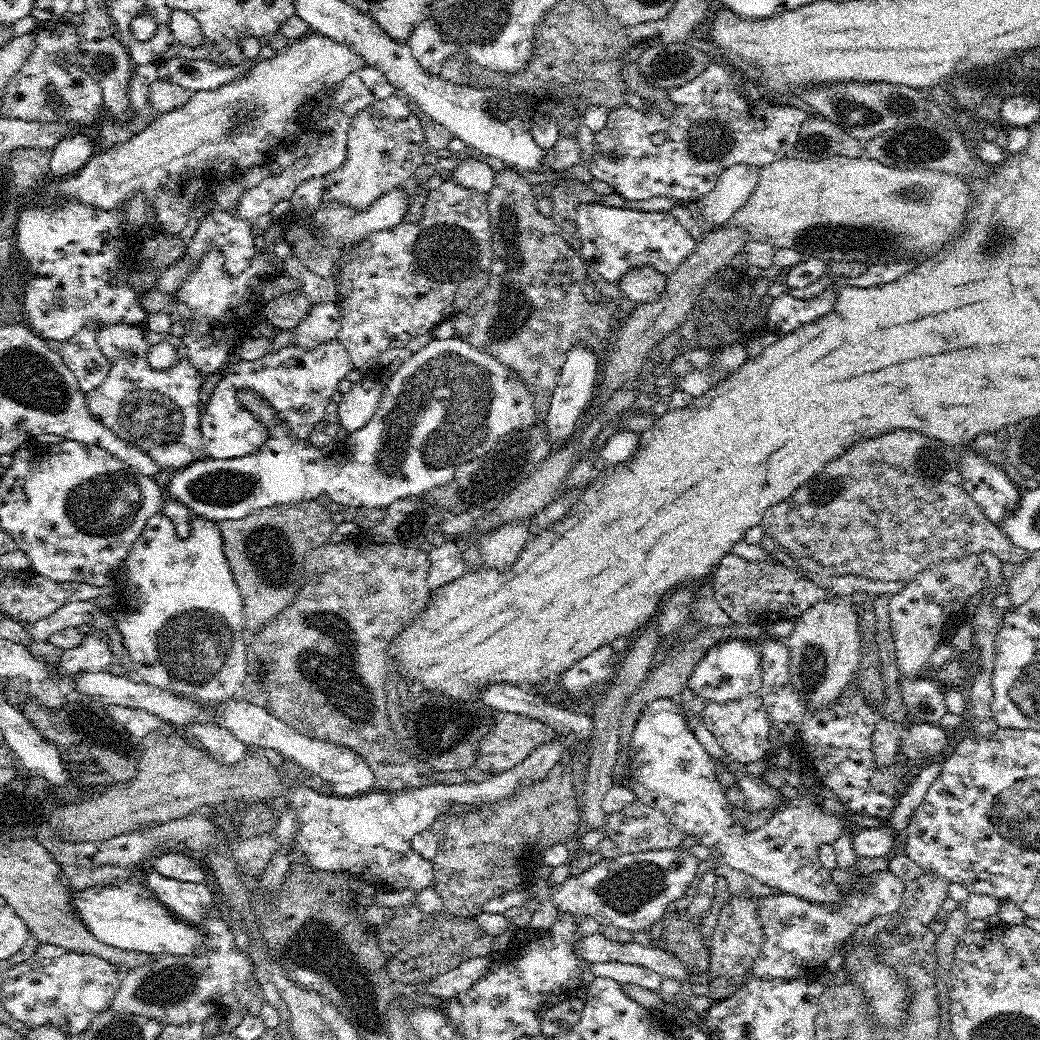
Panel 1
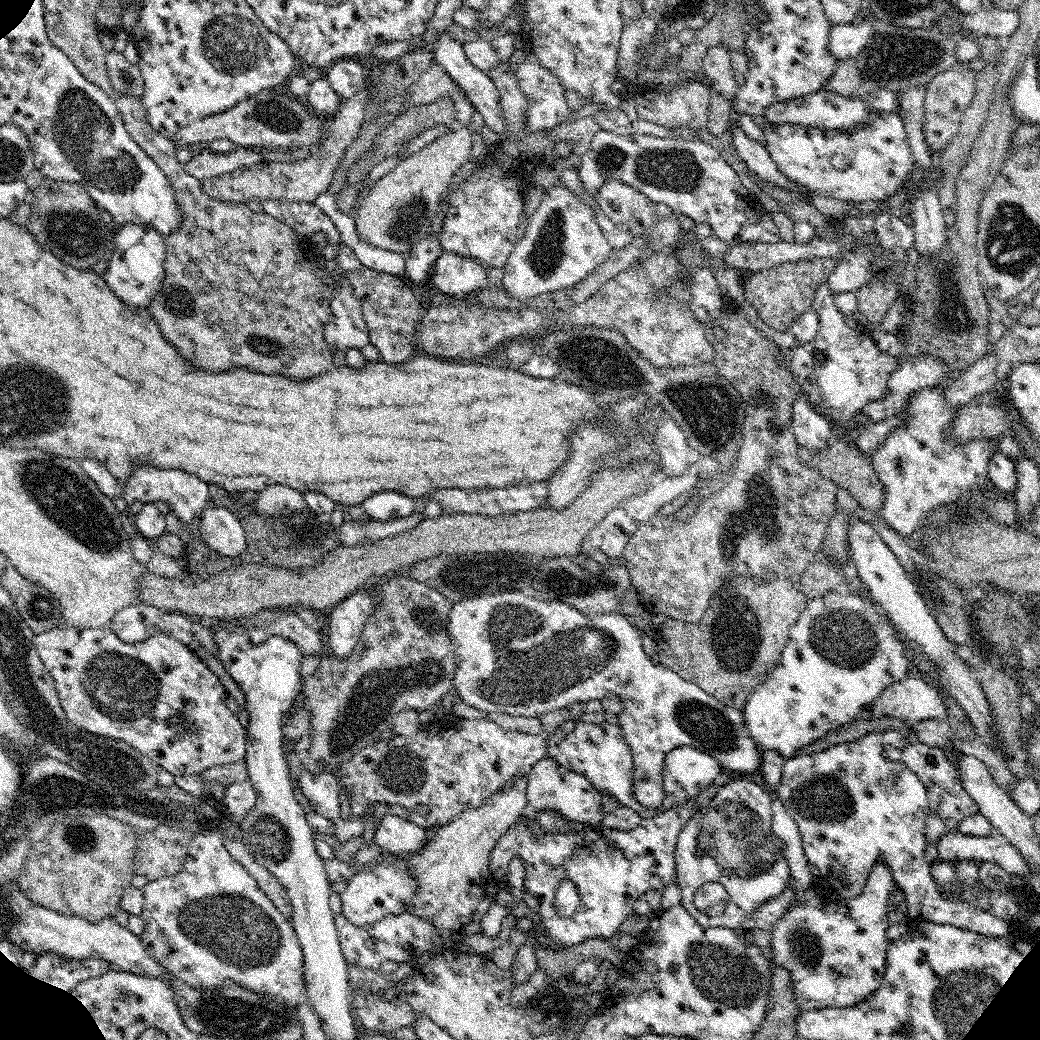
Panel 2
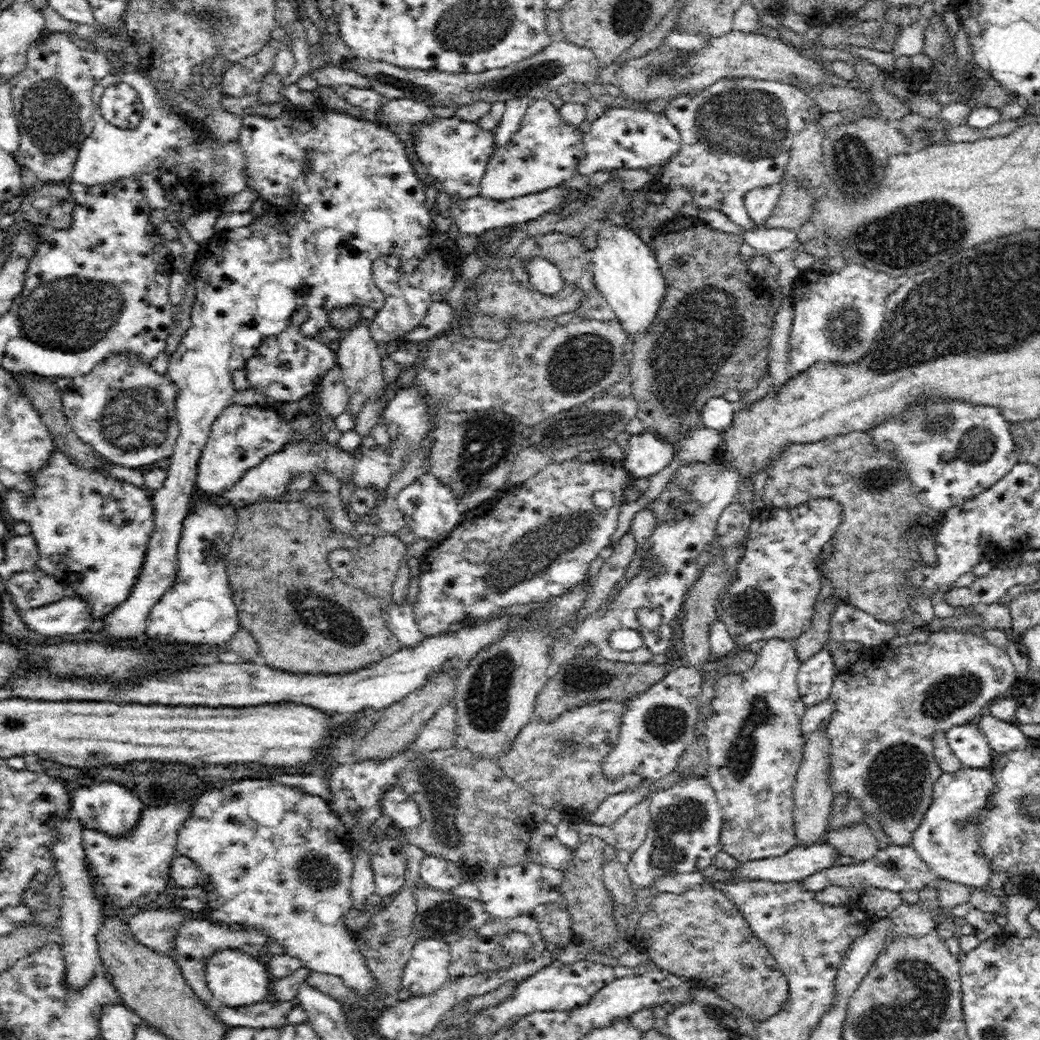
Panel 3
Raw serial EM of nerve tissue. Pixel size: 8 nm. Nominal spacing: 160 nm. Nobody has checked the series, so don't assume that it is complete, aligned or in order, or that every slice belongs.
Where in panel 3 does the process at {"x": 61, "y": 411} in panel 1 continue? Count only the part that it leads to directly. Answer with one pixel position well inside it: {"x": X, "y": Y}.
{"x": 4, "y": 423}

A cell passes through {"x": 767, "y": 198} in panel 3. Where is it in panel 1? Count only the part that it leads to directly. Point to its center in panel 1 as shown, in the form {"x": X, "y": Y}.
{"x": 739, "y": 182}

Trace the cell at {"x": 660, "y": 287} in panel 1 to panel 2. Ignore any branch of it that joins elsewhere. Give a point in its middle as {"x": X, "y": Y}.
{"x": 265, "y": 623}

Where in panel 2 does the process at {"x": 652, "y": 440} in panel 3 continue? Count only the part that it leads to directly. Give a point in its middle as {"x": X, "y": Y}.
{"x": 383, "y": 505}

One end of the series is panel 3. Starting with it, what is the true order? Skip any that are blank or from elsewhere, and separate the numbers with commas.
3, 2, 1

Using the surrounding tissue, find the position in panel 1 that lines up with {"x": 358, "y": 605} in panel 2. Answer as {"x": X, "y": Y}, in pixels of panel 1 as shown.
{"x": 588, "y": 350}

